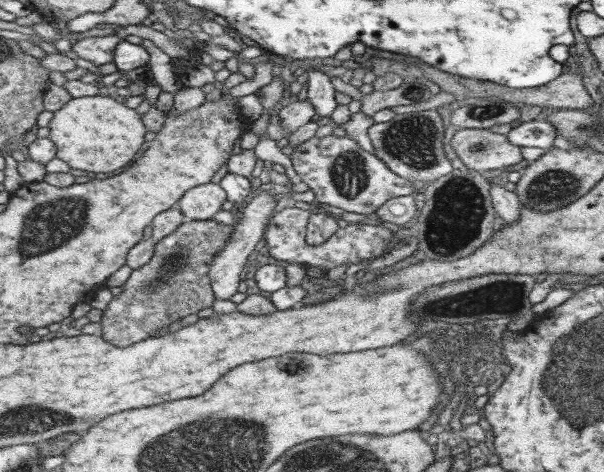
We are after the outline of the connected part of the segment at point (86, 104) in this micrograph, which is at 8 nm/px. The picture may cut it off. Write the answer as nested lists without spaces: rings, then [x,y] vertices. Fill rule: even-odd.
[[[95,95],[91,97],[75,97],[70,99],[61,109],[54,112],[54,116],[48,124],[50,128],[49,138],[55,143],[56,157],[69,163],[73,169],[89,171],[89,173],[111,173],[122,167],[127,167],[131,161],[139,156],[139,149],[145,143],[145,123],[141,120],[141,114],[135,109],[121,104],[109,96]]]

